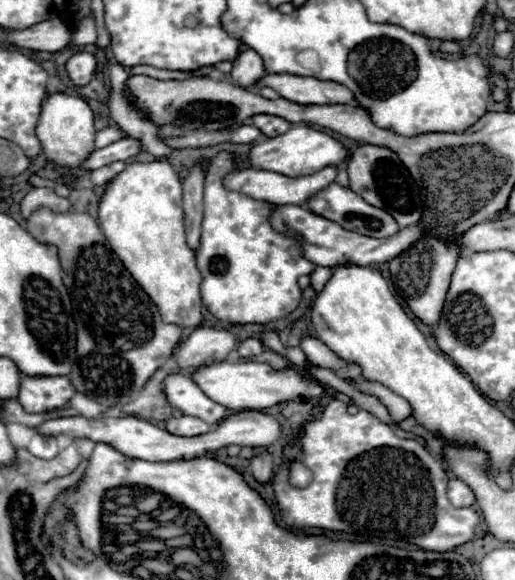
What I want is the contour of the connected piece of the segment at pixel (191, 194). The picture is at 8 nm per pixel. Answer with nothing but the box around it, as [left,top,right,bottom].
[182,167,204,251]

